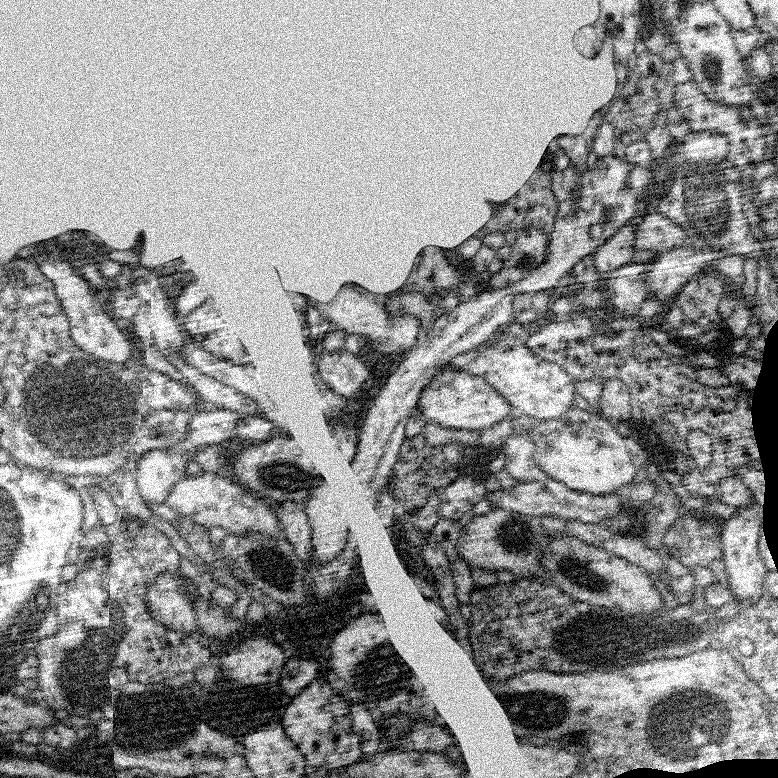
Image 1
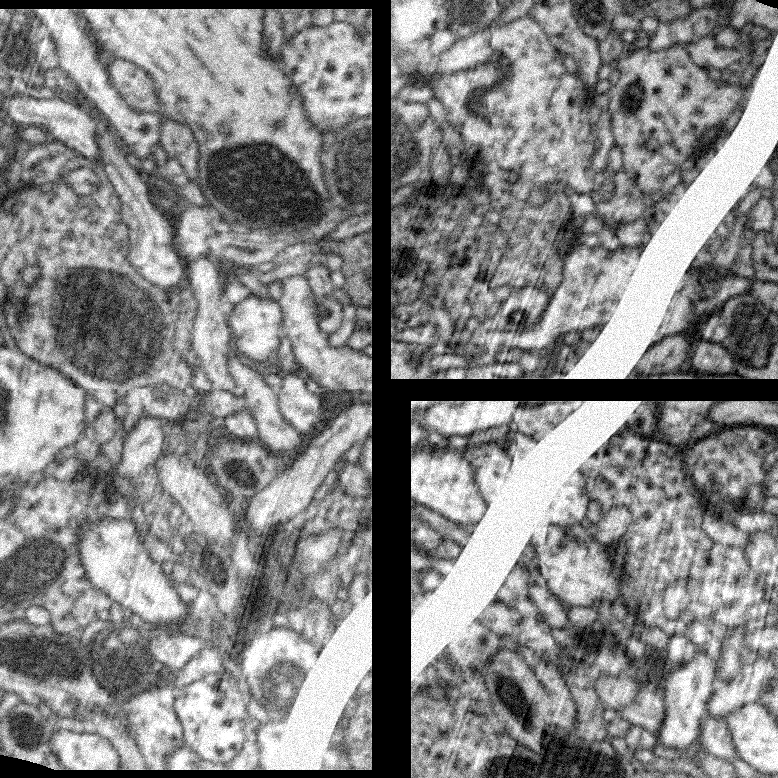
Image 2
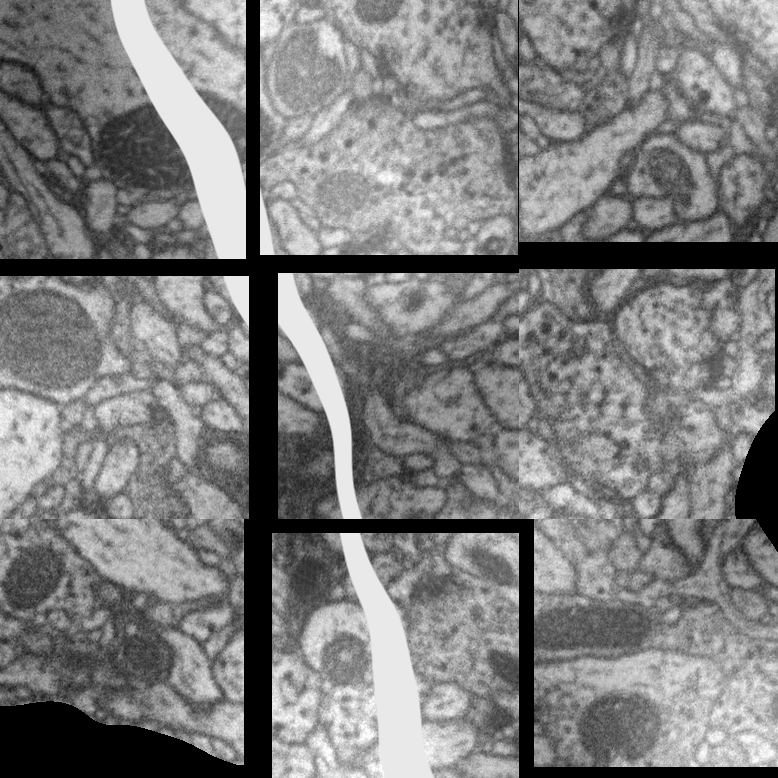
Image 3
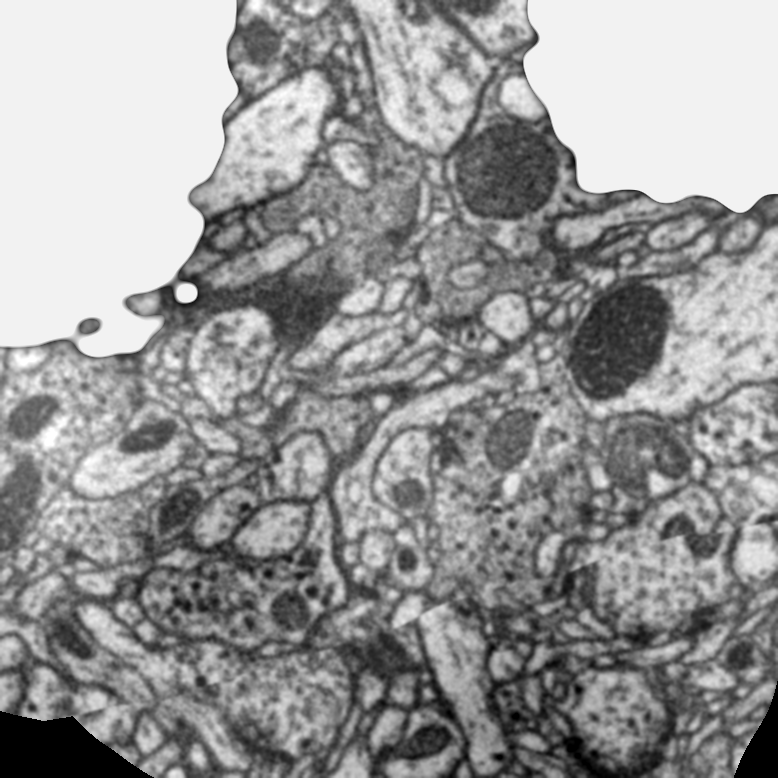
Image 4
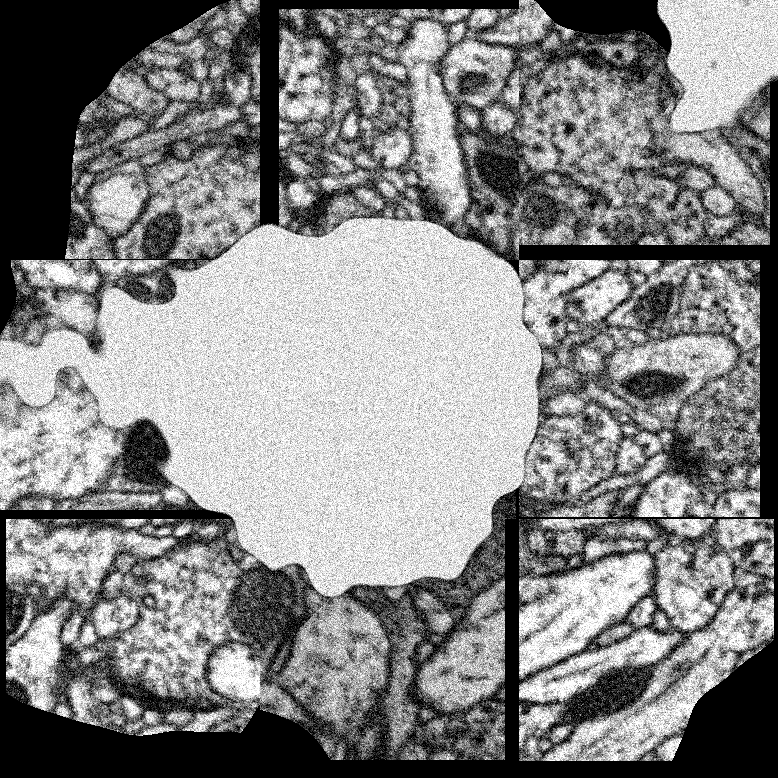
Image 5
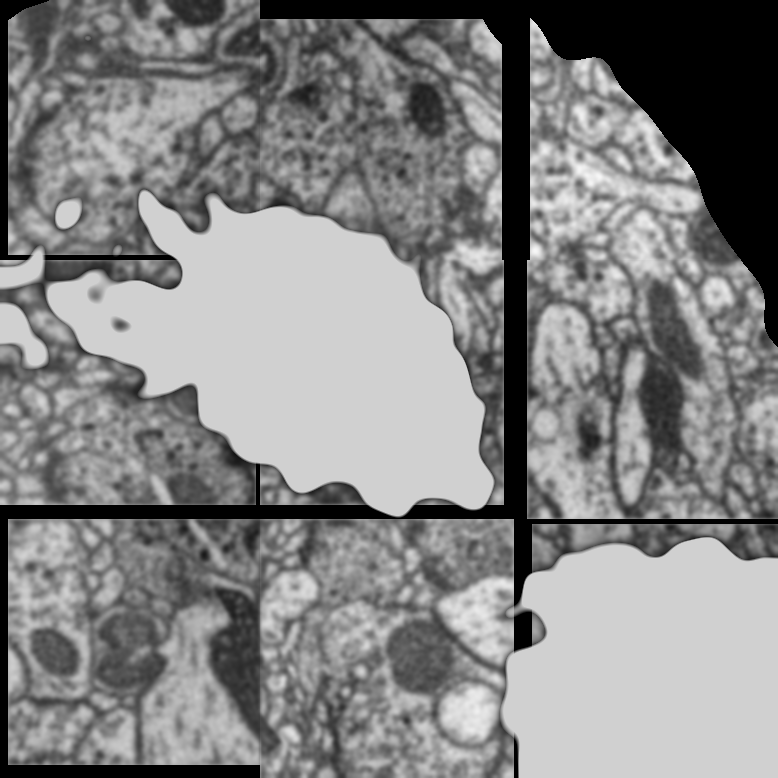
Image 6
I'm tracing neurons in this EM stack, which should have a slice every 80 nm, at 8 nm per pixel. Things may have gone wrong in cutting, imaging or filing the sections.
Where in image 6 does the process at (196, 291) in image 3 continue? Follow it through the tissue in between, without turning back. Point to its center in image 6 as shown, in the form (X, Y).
(287, 595)

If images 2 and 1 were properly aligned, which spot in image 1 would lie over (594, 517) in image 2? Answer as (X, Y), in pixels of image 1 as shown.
(590, 403)

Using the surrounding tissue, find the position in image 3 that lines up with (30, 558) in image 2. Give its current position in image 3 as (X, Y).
(34, 560)

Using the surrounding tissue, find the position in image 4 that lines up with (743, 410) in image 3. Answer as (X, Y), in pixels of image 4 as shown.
(198, 733)

